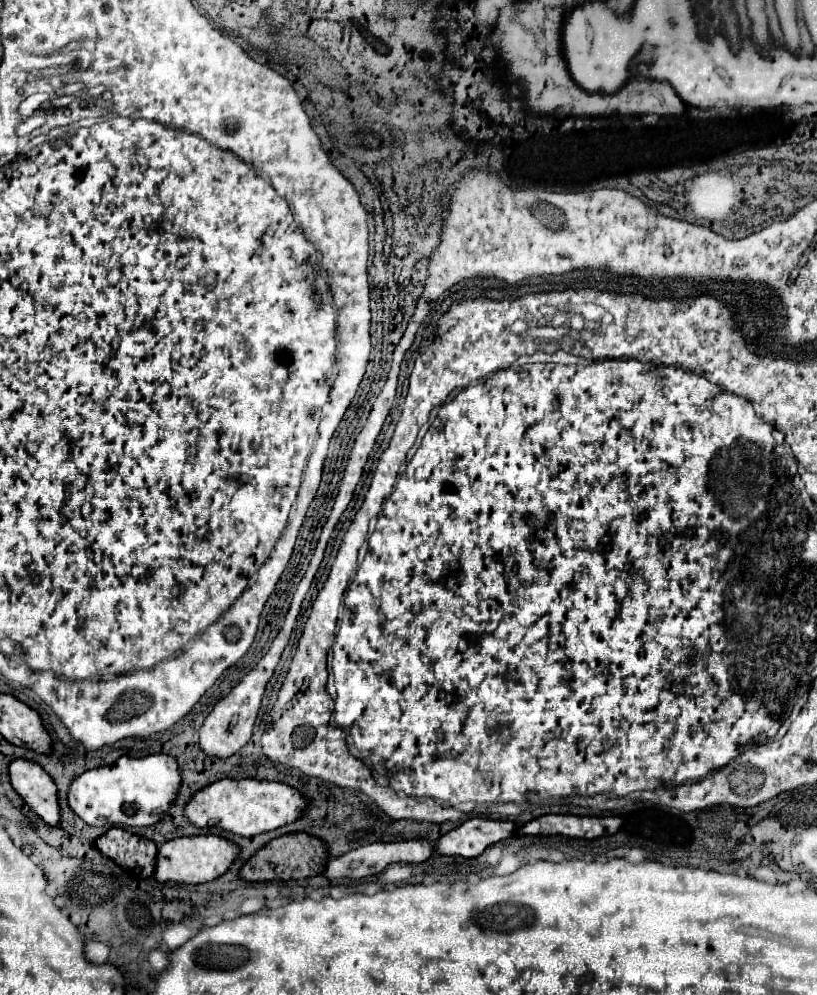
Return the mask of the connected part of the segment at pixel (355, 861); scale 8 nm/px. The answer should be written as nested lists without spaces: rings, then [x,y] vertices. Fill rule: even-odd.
[[[397,841],[397,843],[371,843],[331,859],[323,871],[327,879],[363,879],[381,873],[391,863],[421,863],[433,851],[427,841]]]

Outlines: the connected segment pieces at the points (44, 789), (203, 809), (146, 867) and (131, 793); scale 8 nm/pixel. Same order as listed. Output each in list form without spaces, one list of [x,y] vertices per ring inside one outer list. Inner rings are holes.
[[[13,759],[7,769],[11,785],[23,797],[23,801],[47,825],[57,825],[59,823],[57,789],[51,777],[47,777],[47,773],[43,771],[43,767],[29,759]]]
[[[221,779],[199,789],[185,805],[185,817],[197,827],[209,827],[209,819],[229,833],[253,837],[287,823],[293,823],[307,807],[307,799],[289,785],[265,783],[257,779]]]
[[[109,829],[95,841],[95,847],[113,859],[119,867],[129,869],[133,875],[151,877],[155,867],[157,847],[153,841],[127,833],[123,829]]]
[[[149,755],[143,759],[119,757],[113,765],[89,769],[69,785],[69,807],[87,825],[137,825],[157,823],[169,809],[181,783],[177,761],[169,755]]]

